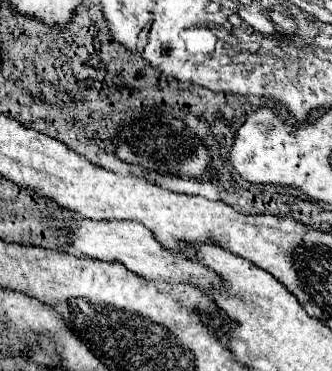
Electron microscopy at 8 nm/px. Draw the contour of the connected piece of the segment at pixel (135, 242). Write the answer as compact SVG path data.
M75 220L73 230L69 232L69 240L73 246L75 254L87 256L87 258L97 258L105 262L121 262L127 270L147 278L147 280L157 280L165 284L189 284L199 288L201 292L211 292L215 288L223 286L223 280L219 278L217 272L211 268L193 262L189 258L183 258L181 254L173 254L165 250L155 236L139 222L127 222L127 220Z

